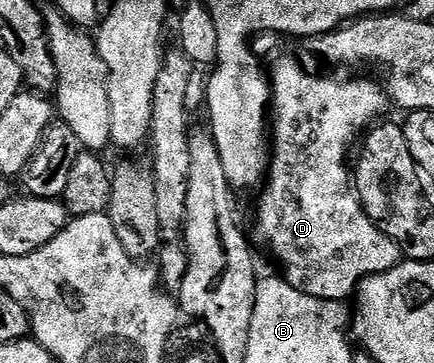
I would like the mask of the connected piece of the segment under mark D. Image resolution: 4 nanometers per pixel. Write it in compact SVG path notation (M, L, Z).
M280 56L275 66L271 69L271 93L273 98L273 112L269 117L269 141L273 148L269 153L269 168L265 174L265 184L262 186L263 194L259 197L259 210L255 213L255 233L259 236L259 241L267 245L267 249L279 260L282 276L297 291L305 291L305 295L313 295L317 299L329 299L330 301L346 302L358 290L359 284L367 277L372 277L378 273L384 273L398 265L401 260L401 250L399 244L389 235L385 235L369 219L369 215L363 209L363 204L359 201L359 195L352 188L353 173L347 169L347 156L351 153L351 144L355 141L355 136L366 134L380 120L379 117L389 106L389 98L386 88L378 80L375 81L338 81L335 77L318 77L315 73L310 73L301 62L295 57Z

